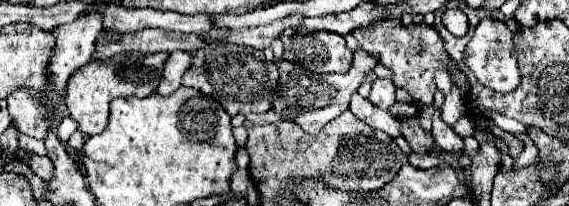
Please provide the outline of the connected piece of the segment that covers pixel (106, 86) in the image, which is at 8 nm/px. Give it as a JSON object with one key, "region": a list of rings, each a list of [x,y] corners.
{"region":[[[120,53],[104,63],[92,61],[72,73],[66,87],[66,105],[70,117],[78,121],[78,129],[86,135],[98,135],[108,125],[108,105],[114,97],[148,97],[156,93],[168,53]]]}

